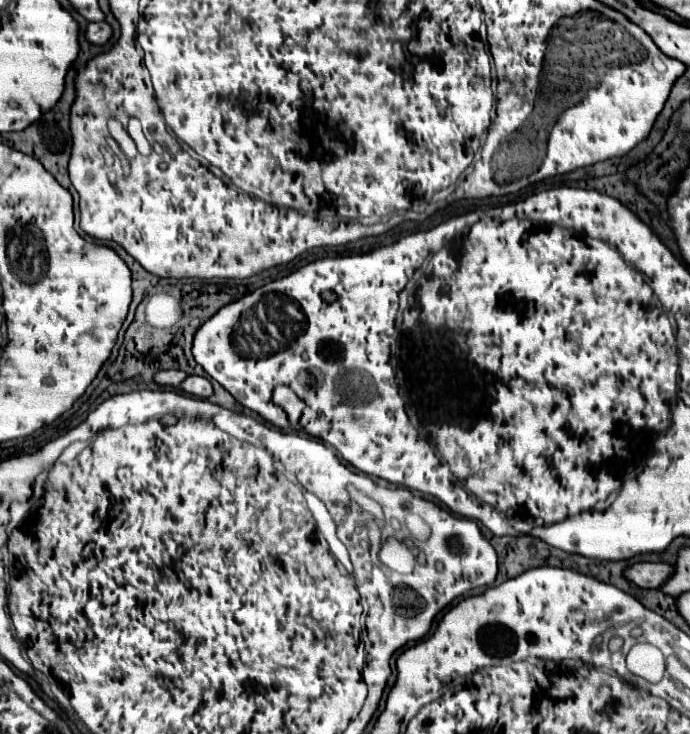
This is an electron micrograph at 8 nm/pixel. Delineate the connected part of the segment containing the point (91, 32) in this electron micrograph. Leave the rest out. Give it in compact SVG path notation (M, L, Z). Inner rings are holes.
M100 21L100 23L88 23L86 25L86 31L84 31L84 37L88 43L92 45L104 45L112 35L112 29L106 21Z

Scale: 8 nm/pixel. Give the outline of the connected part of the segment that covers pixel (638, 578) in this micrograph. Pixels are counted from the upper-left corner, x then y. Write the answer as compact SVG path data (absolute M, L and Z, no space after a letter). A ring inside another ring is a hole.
M636 563L624 571L624 577L644 589L660 589L664 581L672 575L674 567L664 563Z

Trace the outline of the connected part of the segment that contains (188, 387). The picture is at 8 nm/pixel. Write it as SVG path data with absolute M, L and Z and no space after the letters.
M190 375L180 383L180 389L192 397L198 399L208 399L212 395L212 385L208 383L208 379L198 377L198 375Z

